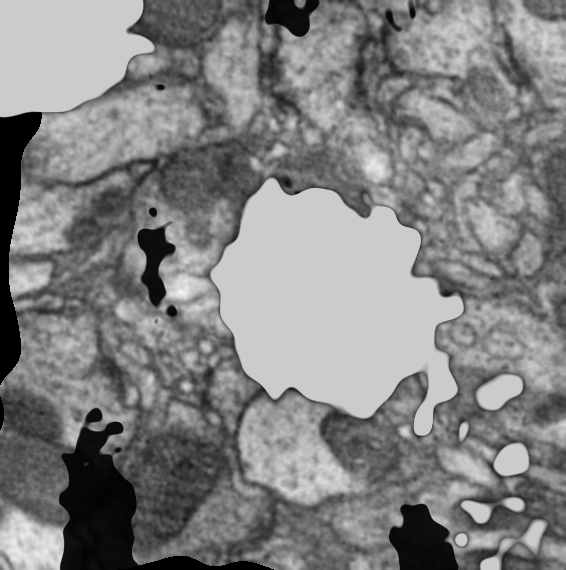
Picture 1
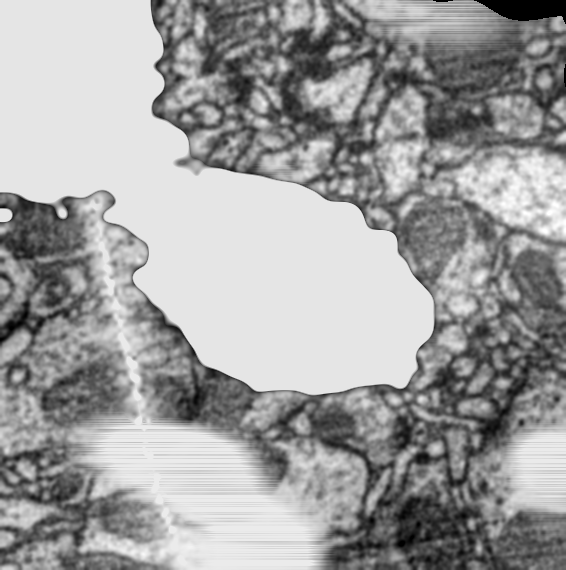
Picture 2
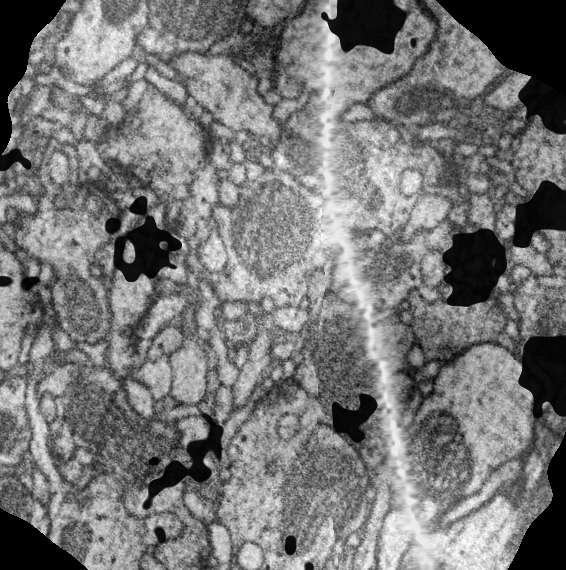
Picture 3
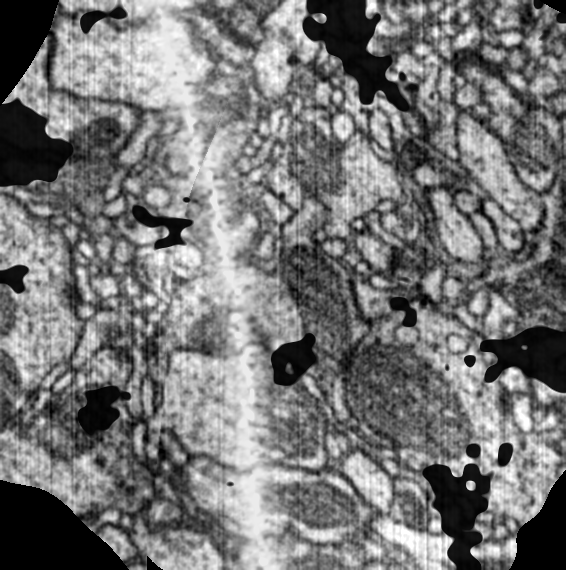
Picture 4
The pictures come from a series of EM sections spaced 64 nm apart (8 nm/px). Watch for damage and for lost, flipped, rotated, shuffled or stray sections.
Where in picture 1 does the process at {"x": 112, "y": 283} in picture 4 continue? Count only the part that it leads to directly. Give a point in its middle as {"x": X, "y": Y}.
{"x": 131, "y": 350}

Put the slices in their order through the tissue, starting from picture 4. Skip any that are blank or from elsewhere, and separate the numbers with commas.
4, 2, 3, 1

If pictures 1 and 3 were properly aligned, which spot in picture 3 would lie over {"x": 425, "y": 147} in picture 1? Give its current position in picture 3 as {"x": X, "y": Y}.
{"x": 163, "y": 284}

